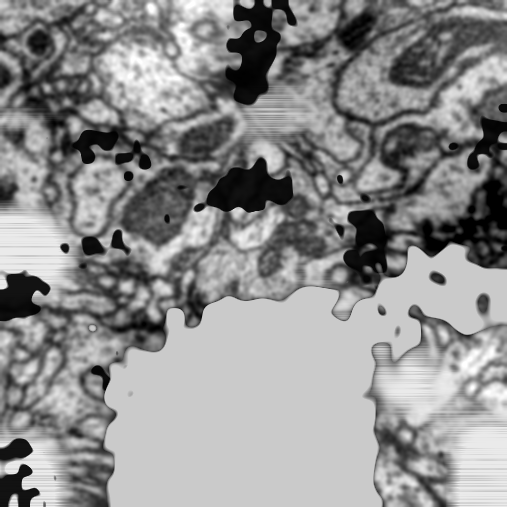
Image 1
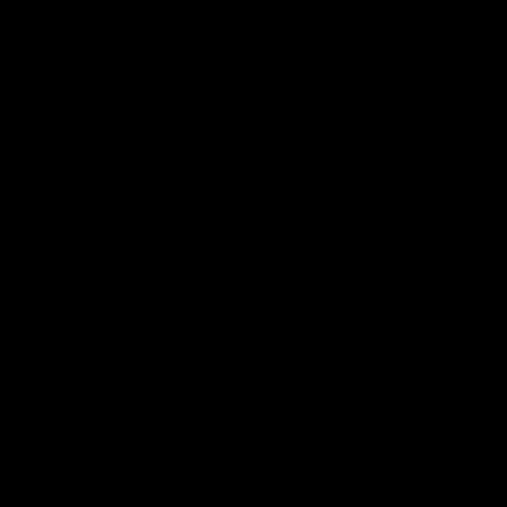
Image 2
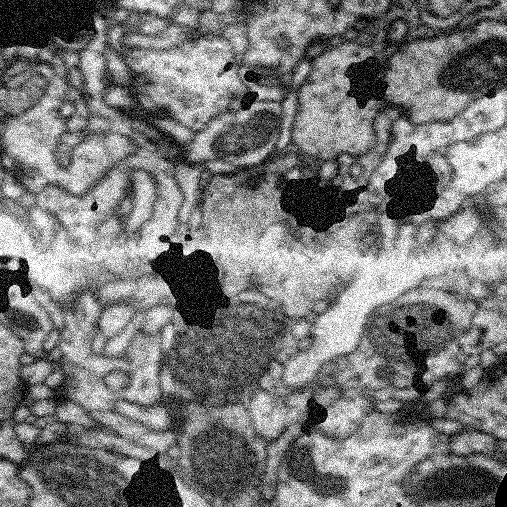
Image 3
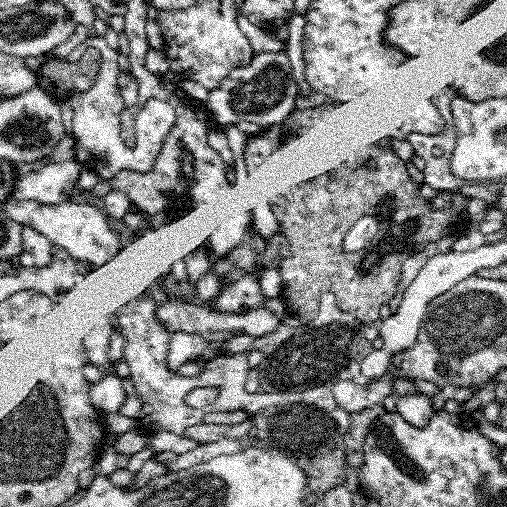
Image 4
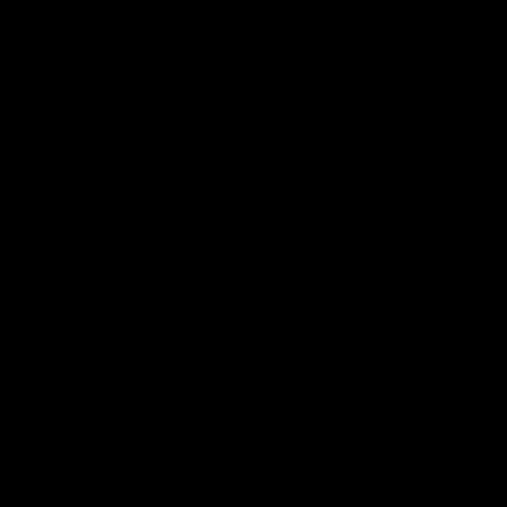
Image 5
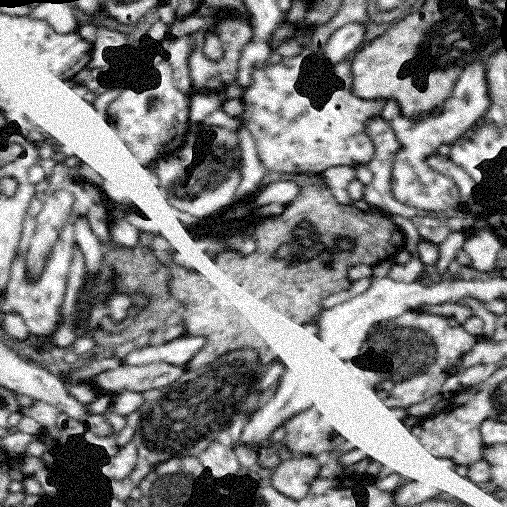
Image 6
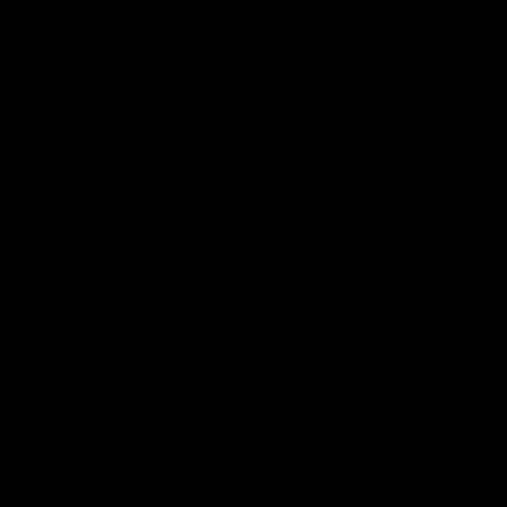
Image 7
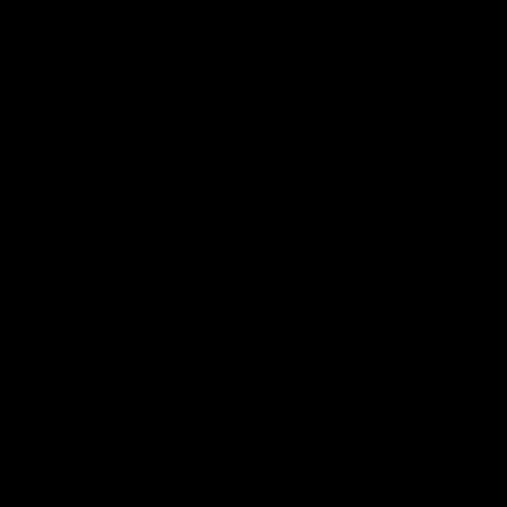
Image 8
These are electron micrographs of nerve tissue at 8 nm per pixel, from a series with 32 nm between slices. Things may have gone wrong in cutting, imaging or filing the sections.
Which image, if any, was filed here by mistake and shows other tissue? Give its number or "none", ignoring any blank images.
none

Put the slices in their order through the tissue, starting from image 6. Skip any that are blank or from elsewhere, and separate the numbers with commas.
6, 3, 4, 1

